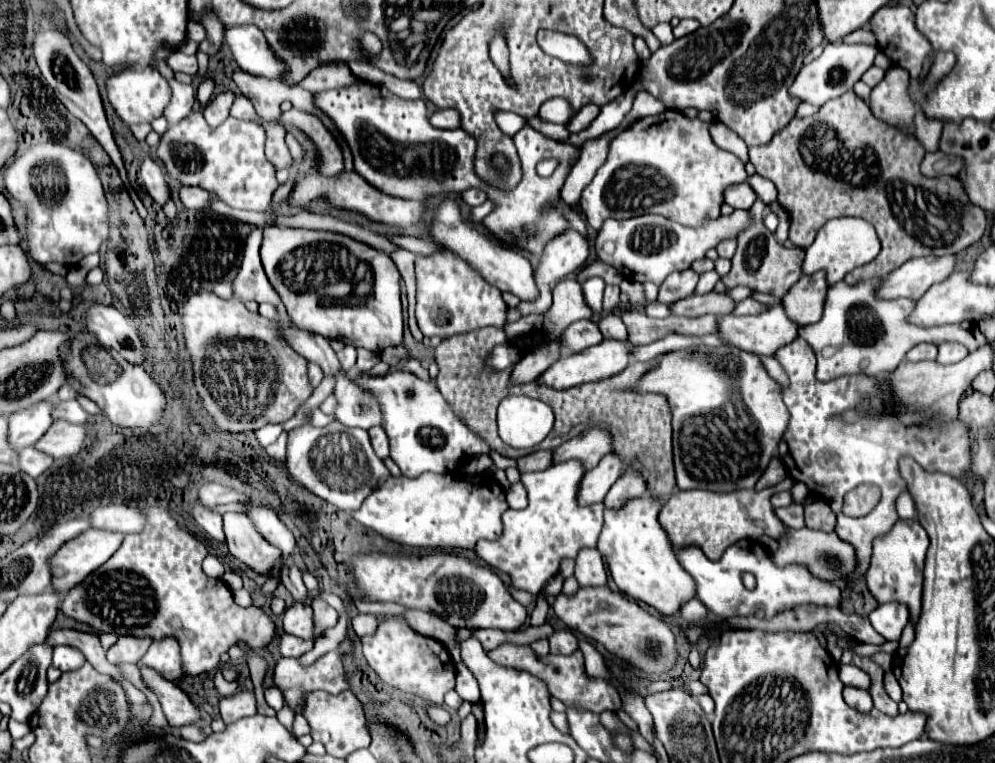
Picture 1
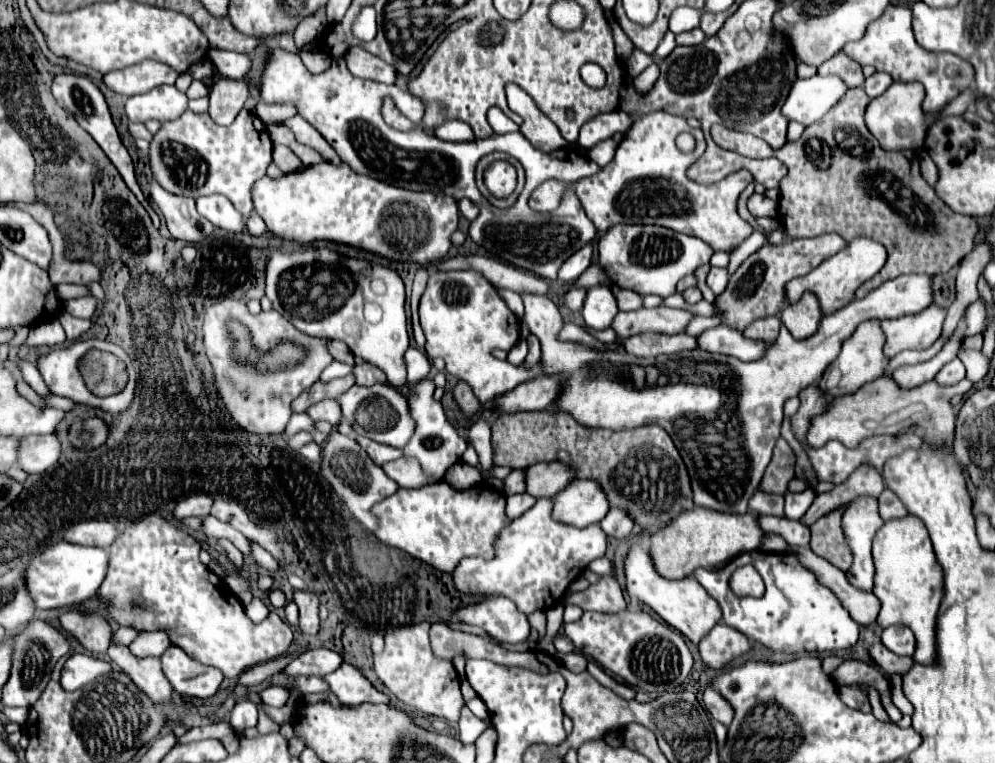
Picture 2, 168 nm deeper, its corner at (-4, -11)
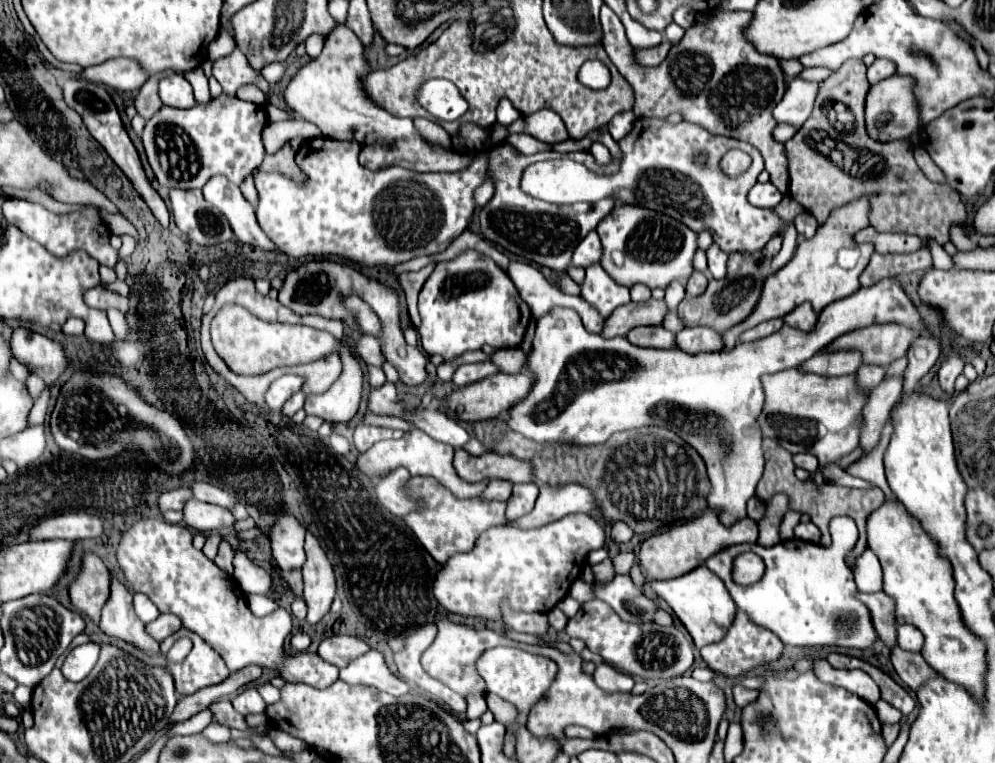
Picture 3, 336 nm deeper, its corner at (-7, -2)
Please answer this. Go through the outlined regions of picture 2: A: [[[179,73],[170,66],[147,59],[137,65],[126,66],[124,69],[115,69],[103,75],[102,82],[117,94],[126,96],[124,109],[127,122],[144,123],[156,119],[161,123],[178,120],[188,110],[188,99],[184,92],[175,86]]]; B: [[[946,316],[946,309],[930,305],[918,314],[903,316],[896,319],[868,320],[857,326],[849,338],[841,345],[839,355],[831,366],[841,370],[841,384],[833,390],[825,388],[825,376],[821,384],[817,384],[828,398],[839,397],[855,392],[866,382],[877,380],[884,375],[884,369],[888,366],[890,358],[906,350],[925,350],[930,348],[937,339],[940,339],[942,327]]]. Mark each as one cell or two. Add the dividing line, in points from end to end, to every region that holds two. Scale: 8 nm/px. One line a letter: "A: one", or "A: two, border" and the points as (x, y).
A: two, border (173, 85), (166, 83), (155, 85), (149, 91), (131, 95), (127, 98)
B: two, border (880, 321), (879, 325), (885, 339), (883, 353), (889, 358)

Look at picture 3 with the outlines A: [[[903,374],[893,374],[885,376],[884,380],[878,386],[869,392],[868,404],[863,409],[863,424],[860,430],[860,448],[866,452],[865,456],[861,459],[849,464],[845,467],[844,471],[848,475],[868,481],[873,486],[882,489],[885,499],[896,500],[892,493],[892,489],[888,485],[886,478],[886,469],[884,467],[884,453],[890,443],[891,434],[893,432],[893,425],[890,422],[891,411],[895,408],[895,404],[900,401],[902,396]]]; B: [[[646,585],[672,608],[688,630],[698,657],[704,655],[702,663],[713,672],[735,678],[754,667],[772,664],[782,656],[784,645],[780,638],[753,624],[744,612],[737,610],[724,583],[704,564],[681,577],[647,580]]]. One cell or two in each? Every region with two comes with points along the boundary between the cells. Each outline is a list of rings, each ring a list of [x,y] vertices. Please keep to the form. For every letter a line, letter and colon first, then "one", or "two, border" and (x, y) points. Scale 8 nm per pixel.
A: two, border (890, 422), (882, 429), (877, 444), (866, 453)
B: two, border (736, 609), (723, 636), (715, 642), (704, 645), (698, 651)

